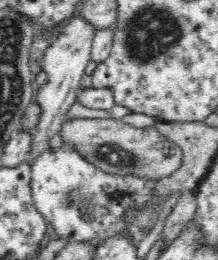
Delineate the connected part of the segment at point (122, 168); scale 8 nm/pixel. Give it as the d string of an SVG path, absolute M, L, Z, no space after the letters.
M78 118L66 120L60 128L64 144L76 146L82 156L98 166L108 176L124 178L134 176L138 182L156 182L160 178L170 176L184 164L184 152L174 142L166 140L166 136L154 128L134 128L124 124L122 120L100 120L100 118Z

